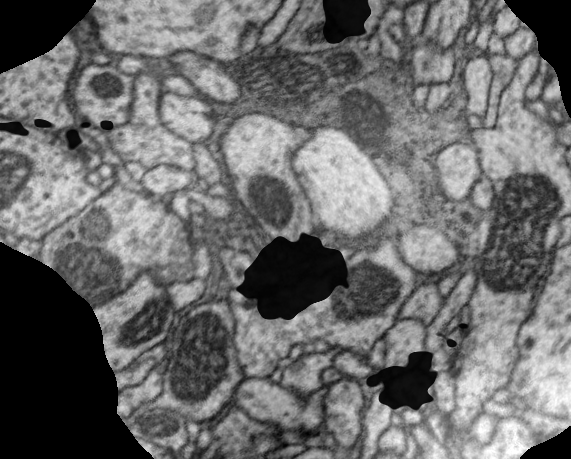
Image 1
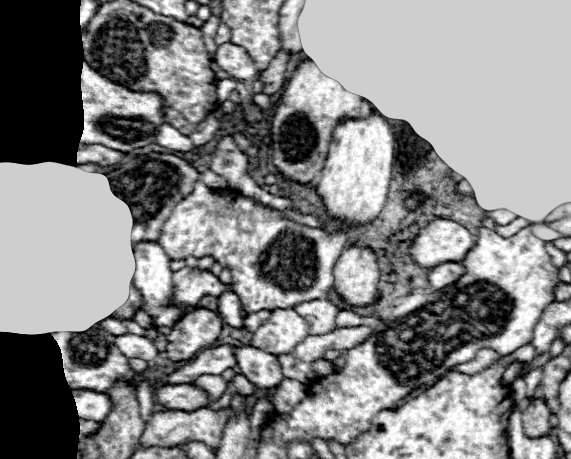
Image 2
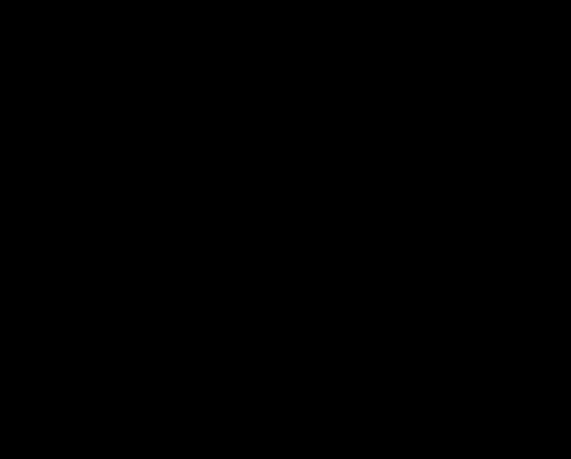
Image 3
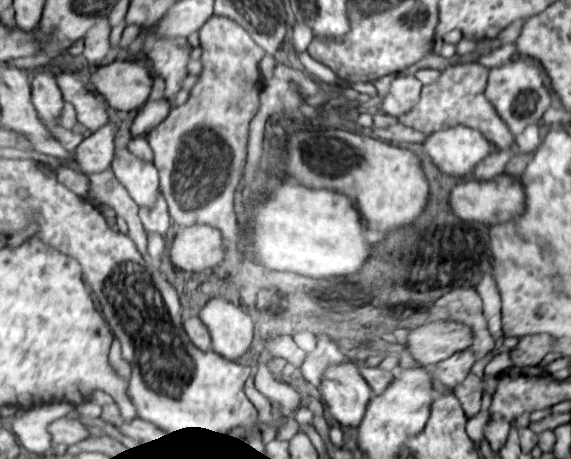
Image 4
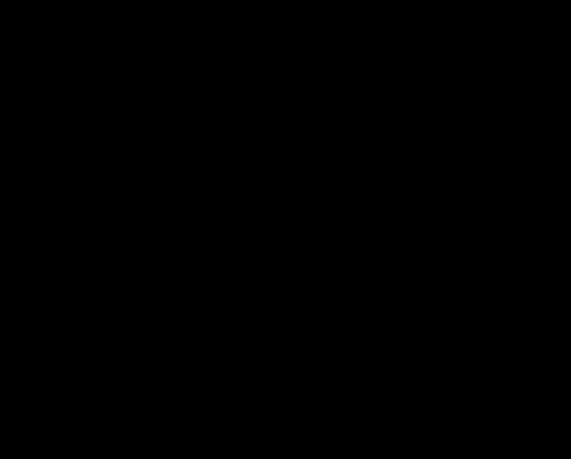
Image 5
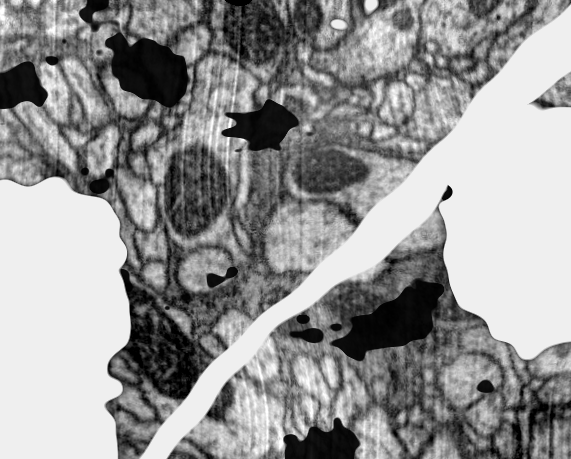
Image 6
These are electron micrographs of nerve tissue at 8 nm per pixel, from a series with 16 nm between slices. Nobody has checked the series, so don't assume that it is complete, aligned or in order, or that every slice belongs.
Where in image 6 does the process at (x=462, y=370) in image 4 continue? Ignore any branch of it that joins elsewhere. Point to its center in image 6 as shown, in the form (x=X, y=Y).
(x=485, y=415)

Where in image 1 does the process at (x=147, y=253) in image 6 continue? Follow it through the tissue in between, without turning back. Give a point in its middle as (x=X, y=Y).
(x=424, y=301)

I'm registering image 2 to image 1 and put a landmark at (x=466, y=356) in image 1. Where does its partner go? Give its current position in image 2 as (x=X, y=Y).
(x=326, y=389)

